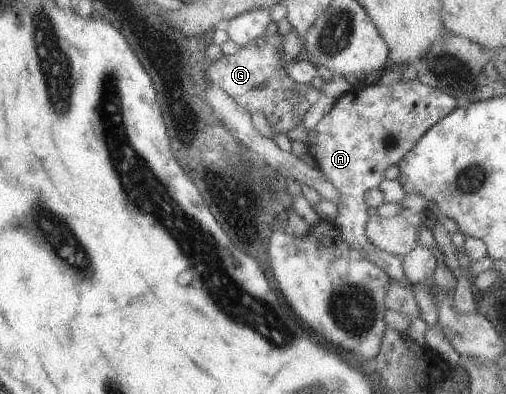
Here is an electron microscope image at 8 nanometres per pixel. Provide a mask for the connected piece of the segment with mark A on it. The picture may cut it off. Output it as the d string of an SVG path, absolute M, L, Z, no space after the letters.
M417 78L413 80L399 80L391 86L382 86L379 83L353 86L344 92L333 104L327 114L308 132L306 139L307 154L314 160L320 174L340 195L340 204L334 222L340 229L340 236L344 242L361 252L361 255L373 265L379 266L385 275L399 285L409 284L402 270L402 258L386 251L377 249L364 236L364 227L368 220L367 207L363 196L367 190L377 187L384 180L384 171L397 165L405 154L422 138L422 135L435 124L451 113L459 105L457 98L444 91L422 84Z

